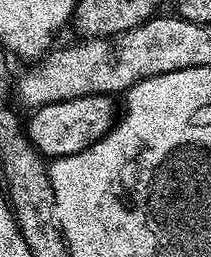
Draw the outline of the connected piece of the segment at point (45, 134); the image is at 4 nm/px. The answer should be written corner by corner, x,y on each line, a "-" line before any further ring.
89,93
79,98
45,104
43,107
34,109
30,113
31,118
25,124
26,136
38,151
47,158
57,159
79,153
83,149
89,148
94,142
101,140
113,127
117,118
113,102
114,99
110,96

